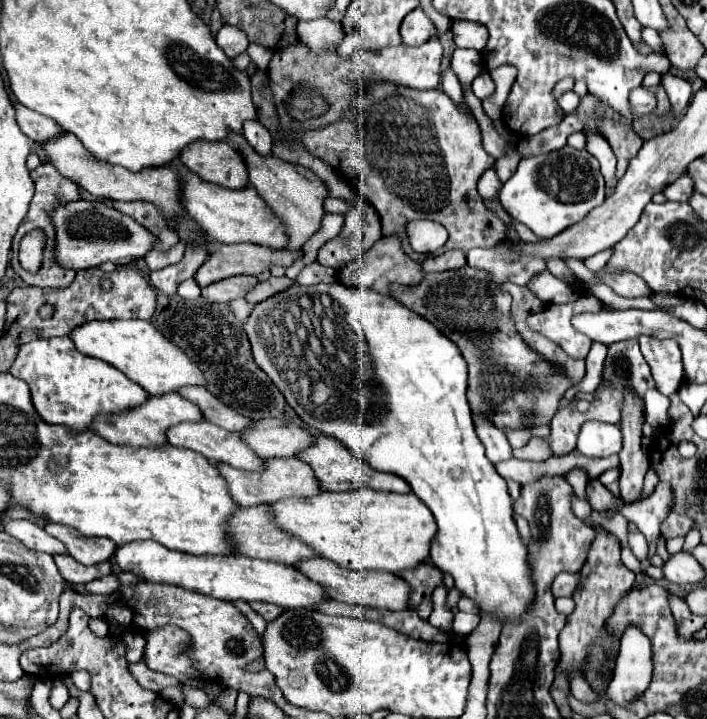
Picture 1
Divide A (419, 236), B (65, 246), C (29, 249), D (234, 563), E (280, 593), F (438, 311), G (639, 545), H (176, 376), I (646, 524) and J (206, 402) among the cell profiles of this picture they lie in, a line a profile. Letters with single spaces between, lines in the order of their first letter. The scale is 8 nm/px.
A
B
C
D E
F
G
H
I
J

